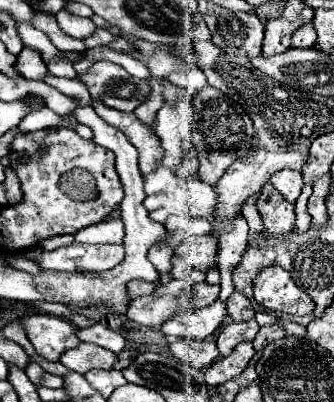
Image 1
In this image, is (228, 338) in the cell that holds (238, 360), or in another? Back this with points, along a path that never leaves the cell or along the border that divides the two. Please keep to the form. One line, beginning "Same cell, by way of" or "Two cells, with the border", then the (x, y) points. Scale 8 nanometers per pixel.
Two cells, with the border (216, 360), (221, 360), (222, 358), (225, 358), (226, 356), (232, 354), (232, 350), (238, 344), (240, 344), (240, 342), (252, 341)

